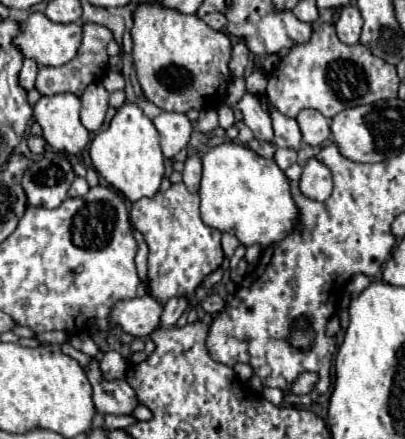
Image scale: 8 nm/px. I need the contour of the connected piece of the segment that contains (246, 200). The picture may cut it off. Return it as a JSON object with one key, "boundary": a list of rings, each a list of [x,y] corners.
{"boundary":[[[226,142],[216,148],[210,148],[202,158],[202,166],[204,170],[202,170],[202,186],[200,186],[200,198],[202,198],[200,214],[204,224],[220,232],[234,234],[244,246],[258,244],[262,248],[278,244],[294,232],[294,228],[298,226],[300,210],[292,198],[286,174],[276,166],[274,160],[266,160],[252,154],[252,150],[248,150],[244,144]]]}

